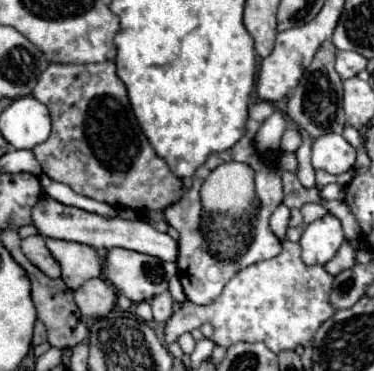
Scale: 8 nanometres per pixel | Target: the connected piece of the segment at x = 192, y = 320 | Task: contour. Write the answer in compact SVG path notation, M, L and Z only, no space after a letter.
M285 241L283 251L267 261L239 271L221 291L221 295L211 305L195 305L185 301L165 323L163 341L169 345L177 341L183 333L211 323L215 327L213 341L223 347L231 347L239 341L245 343L265 343L273 353L283 349L295 349L297 345L309 345L315 331L323 321L333 315L333 307L325 303L333 277L323 265L301 263L299 243Z

